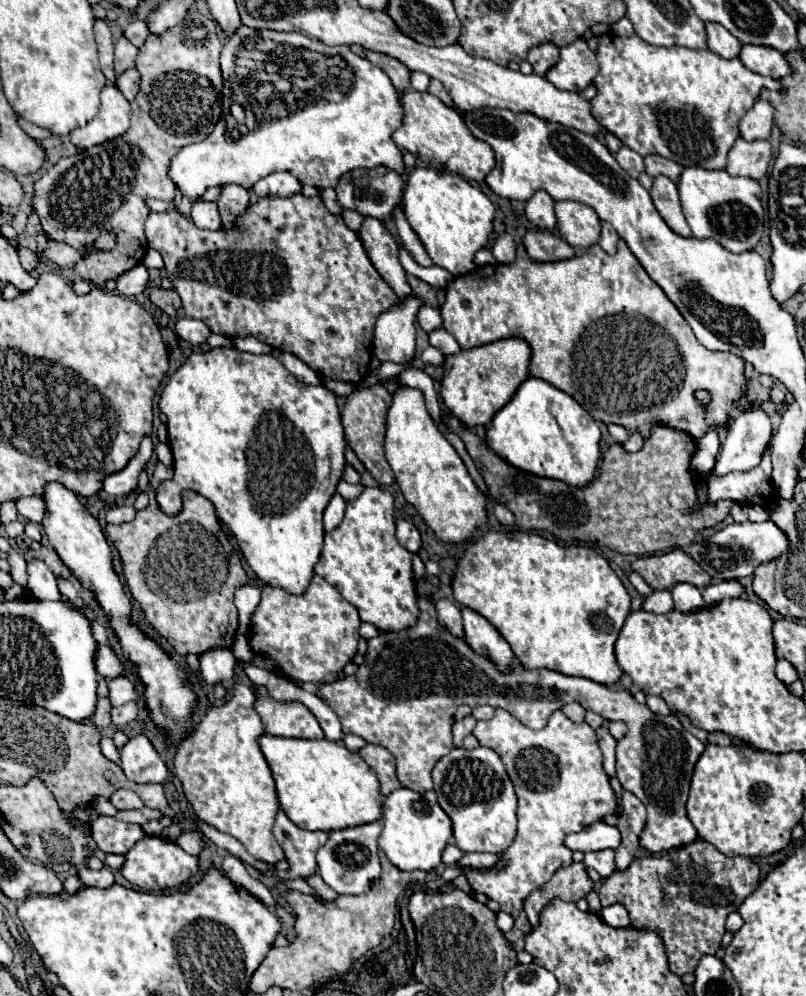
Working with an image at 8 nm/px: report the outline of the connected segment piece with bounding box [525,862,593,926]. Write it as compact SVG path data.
M571 864L567 868L559 868L553 878L539 890L535 890L525 900L525 912L533 926L539 924L539 914L553 898L561 898L565 902L577 902L585 898L593 890L593 882L587 876L585 864Z

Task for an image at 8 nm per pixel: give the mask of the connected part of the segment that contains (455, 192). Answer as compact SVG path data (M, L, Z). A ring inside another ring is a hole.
M415 168L403 194L405 216L423 242L431 260L453 276L473 272L475 252L485 248L493 232L495 206L475 186L461 176L439 172L437 168Z

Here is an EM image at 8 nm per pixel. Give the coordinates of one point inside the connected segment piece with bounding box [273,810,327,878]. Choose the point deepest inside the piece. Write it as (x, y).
(300, 845)

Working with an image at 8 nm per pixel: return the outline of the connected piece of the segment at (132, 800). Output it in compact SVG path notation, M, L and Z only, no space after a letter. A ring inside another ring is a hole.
M115 790L115 794L111 796L111 804L113 804L117 810L143 808L141 798L139 798L133 790Z

